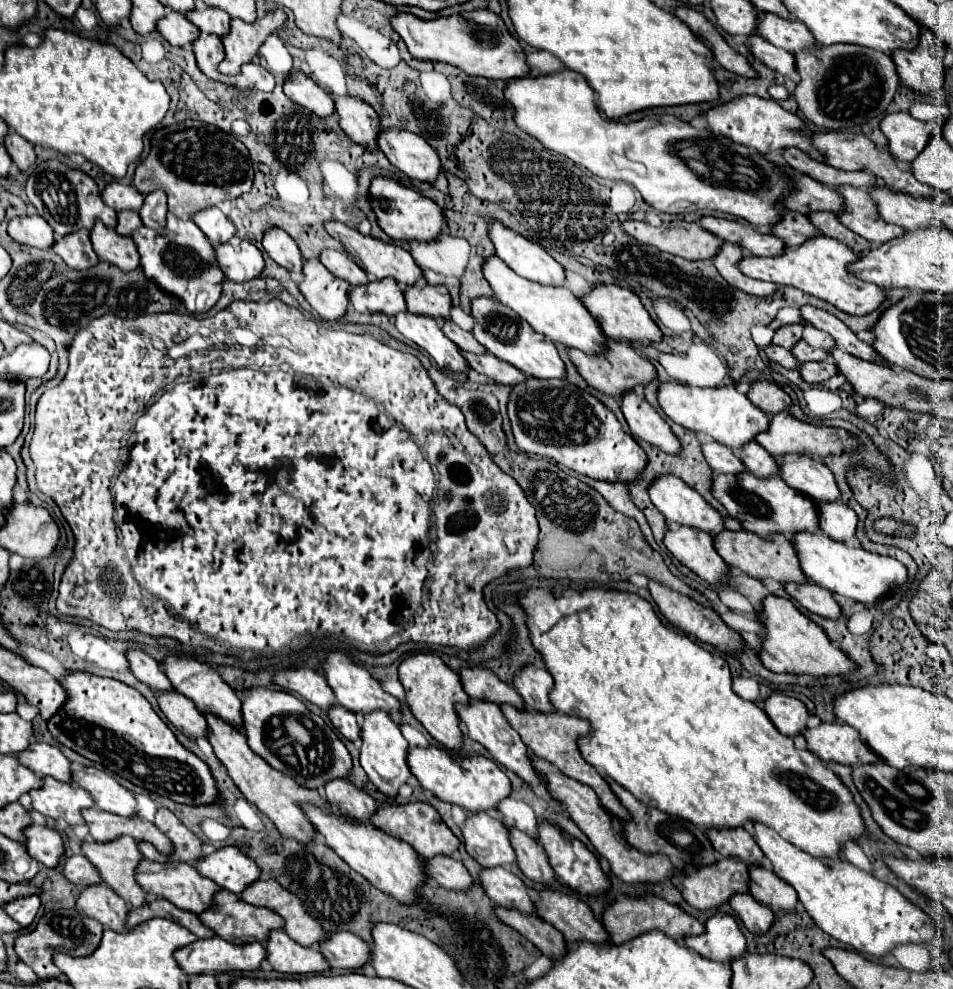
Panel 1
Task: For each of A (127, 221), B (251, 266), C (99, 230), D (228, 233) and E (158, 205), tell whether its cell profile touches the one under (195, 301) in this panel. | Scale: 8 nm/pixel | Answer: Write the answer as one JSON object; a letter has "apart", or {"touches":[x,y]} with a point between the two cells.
{"A":{"touches":[136,229]},"B":{"touches":[218,263]},"C":{"touches":[137,249]},"D":{"touches":[202,231]},"E":{"touches":[158,230]}}

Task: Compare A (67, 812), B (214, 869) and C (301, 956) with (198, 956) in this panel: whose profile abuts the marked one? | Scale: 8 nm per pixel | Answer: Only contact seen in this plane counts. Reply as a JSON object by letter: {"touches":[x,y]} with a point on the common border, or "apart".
{"A":"apart","B":"apart","C":{"touches":[264,950]}}

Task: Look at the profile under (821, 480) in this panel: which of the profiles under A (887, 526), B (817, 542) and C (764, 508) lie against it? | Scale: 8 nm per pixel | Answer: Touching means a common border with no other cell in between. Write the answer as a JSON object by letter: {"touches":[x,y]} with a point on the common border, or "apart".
{"A":"apart","B":"apart","C":{"touches":[798,491]}}

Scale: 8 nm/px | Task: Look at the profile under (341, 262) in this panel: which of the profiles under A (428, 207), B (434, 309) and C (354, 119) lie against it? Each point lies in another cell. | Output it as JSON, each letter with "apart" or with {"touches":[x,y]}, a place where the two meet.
{"A":"apart","B":"apart","C":"apart"}

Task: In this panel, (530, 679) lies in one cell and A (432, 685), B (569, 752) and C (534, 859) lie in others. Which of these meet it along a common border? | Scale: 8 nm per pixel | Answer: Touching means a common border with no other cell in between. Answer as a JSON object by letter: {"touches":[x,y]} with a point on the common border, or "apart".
{"A":"apart","B":{"touches":[540,711]},"C":"apart"}

